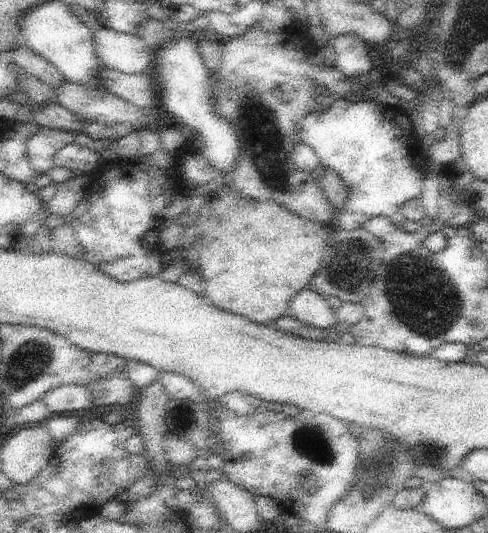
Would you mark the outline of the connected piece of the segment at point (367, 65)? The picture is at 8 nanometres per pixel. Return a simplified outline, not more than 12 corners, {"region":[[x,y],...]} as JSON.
{"region":[[344,34],[331,43],[343,76],[367,75],[373,69],[360,36]]}

